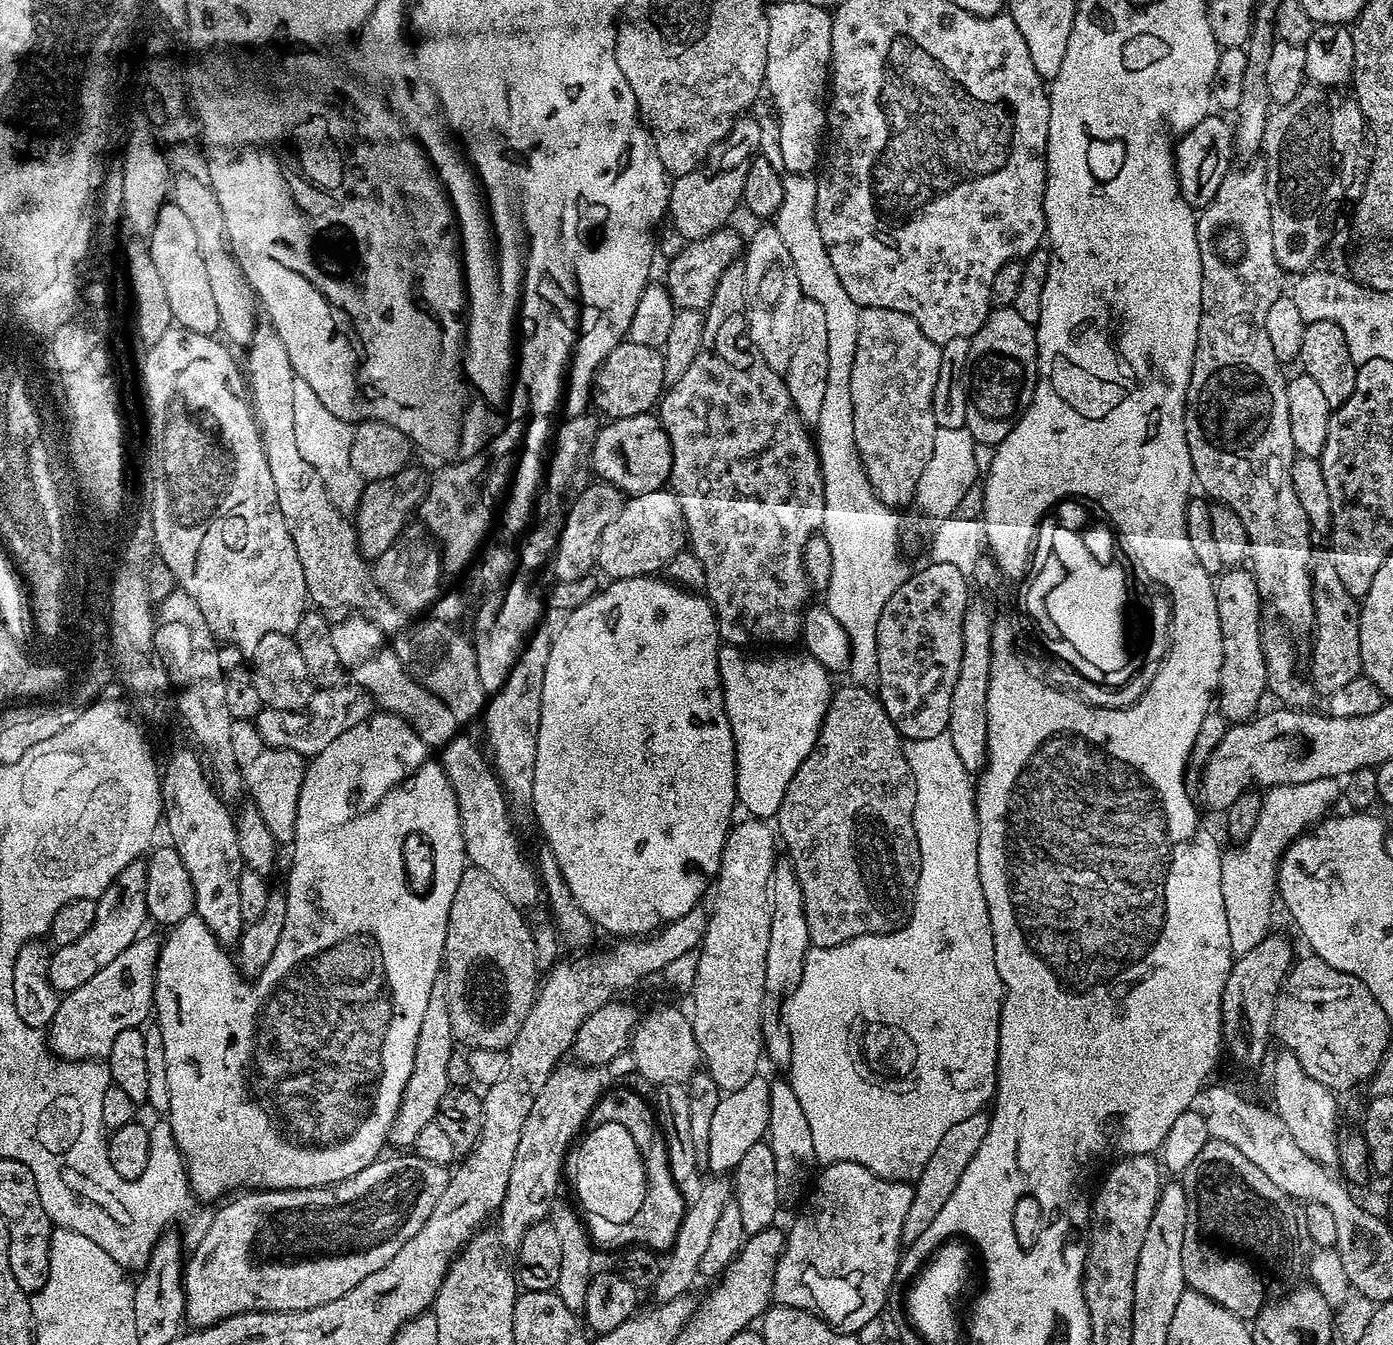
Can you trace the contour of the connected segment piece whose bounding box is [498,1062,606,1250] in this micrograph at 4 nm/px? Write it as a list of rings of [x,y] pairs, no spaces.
[[[561,1062],[552,1069],[550,1078],[546,1078],[546,1086],[542,1086],[538,1098],[534,1098],[526,1126],[522,1126],[518,1154],[514,1154],[514,1166],[510,1169],[510,1186],[498,1213],[498,1235],[501,1244],[508,1250],[519,1248],[522,1236],[530,1226],[534,1226],[534,1222],[549,1219],[552,1206],[558,1200],[556,1191],[560,1188],[560,1171],[564,1168],[568,1143],[572,1139],[575,1141],[581,1129],[588,1124],[588,1115],[606,1091],[603,1067],[568,1063]]]

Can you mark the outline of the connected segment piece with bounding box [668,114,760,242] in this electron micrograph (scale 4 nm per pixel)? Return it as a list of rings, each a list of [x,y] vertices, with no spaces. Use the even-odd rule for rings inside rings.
[[[752,114],[741,116],[736,121],[736,125],[729,130],[726,140],[732,145],[725,152],[717,151],[709,155],[707,161],[700,167],[677,176],[671,181],[668,212],[670,220],[672,216],[673,222],[676,223],[677,230],[685,236],[683,238],[685,241],[701,240],[714,234],[731,221],[728,219],[735,214],[736,207],[738,209],[741,207],[746,174],[748,167],[752,165],[752,157],[757,151],[756,143],[760,140],[759,122],[752,117]]]

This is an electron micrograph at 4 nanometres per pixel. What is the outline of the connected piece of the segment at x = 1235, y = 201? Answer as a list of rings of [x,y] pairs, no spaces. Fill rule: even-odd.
[[[1252,162],[1247,166],[1233,167],[1222,178],[1222,186],[1218,186],[1218,194],[1196,217],[1196,233],[1198,234],[1198,246],[1204,246],[1200,251],[1202,258],[1202,314],[1200,315],[1200,325],[1198,326],[1198,342],[1194,350],[1194,366],[1190,370],[1190,386],[1186,394],[1186,406],[1184,407],[1184,429],[1186,430],[1186,442],[1190,446],[1190,462],[1192,463],[1192,475],[1198,488],[1205,492],[1205,497],[1213,496],[1211,499],[1218,504],[1224,504],[1238,518],[1242,518],[1242,526],[1246,526],[1248,535],[1248,554],[1250,557],[1250,571],[1252,577],[1256,579],[1256,585],[1260,591],[1261,601],[1268,604],[1281,616],[1283,627],[1291,630],[1293,633],[1304,632],[1311,633],[1316,619],[1314,618],[1314,604],[1312,602],[1312,569],[1314,567],[1314,555],[1312,556],[1312,539],[1314,533],[1306,518],[1306,510],[1302,510],[1302,502],[1298,502],[1298,494],[1294,494],[1294,482],[1292,481],[1292,461],[1297,456],[1297,450],[1294,446],[1294,438],[1290,438],[1290,408],[1286,402],[1286,376],[1280,373],[1282,368],[1281,361],[1276,359],[1273,348],[1270,346],[1270,338],[1266,335],[1266,314],[1270,311],[1270,306],[1278,302],[1278,298],[1285,291],[1284,279],[1286,273],[1280,267],[1278,258],[1274,258],[1274,234],[1270,230],[1270,202],[1266,202],[1266,178],[1264,177],[1264,166],[1260,162]],[[1214,220],[1234,220],[1244,236],[1248,250],[1236,250],[1234,252],[1234,264],[1220,264],[1212,252],[1210,242],[1212,230],[1214,230]]]

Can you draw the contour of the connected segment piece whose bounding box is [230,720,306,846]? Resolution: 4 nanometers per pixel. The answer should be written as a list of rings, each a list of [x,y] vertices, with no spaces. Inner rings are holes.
[[[250,720],[232,721],[230,742],[244,779],[244,787],[250,793],[251,803],[259,808],[277,845],[291,845],[296,839],[296,816],[299,814],[299,794],[305,776],[305,757],[299,756],[294,750],[275,748],[268,744]]]

